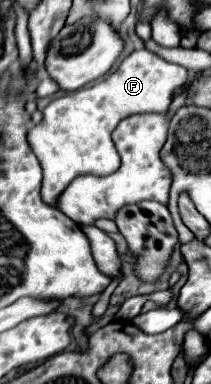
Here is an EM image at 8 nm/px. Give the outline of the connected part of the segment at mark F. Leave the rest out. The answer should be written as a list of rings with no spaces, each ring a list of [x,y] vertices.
[[[138,50],[124,58],[120,68],[104,80],[52,100],[44,110],[44,120],[28,132],[28,142],[44,170],[42,202],[56,208],[58,196],[82,174],[108,176],[116,172],[120,160],[110,134],[118,122],[132,116],[132,112],[166,112],[188,76],[186,68],[170,64],[148,50]]]

